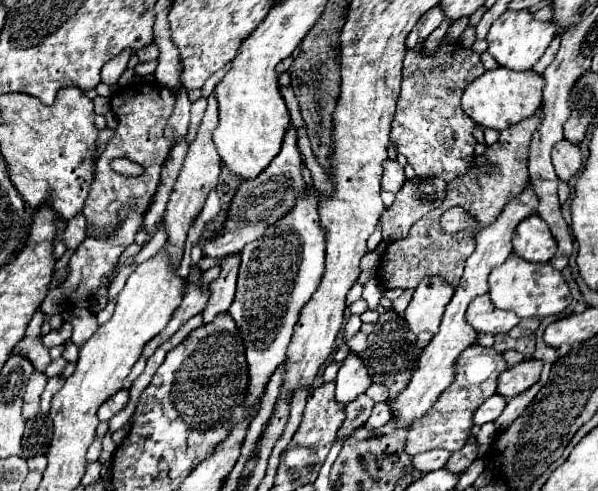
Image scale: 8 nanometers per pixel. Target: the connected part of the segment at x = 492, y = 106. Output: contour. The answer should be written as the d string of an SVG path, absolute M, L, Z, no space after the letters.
M509 68L487 70L483 76L479 76L475 82L467 86L461 98L461 106L479 126L501 132L525 118L531 118L541 108L543 86L545 86L543 76L533 70L527 72L515 72Z

